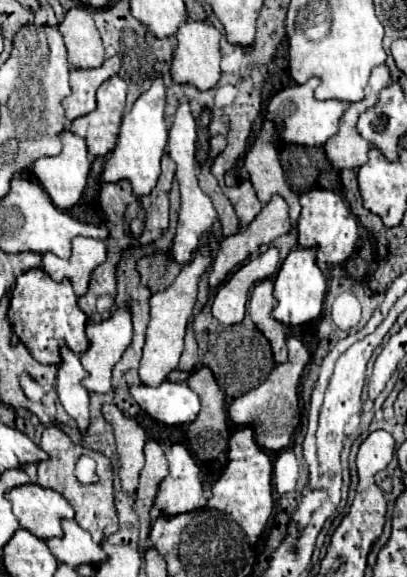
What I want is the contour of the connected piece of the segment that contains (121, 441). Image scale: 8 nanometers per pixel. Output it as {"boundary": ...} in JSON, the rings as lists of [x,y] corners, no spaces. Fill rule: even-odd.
{"boundary":[[[105,404],[103,406],[103,416],[107,422],[111,422],[115,430],[115,440],[117,440],[117,450],[119,450],[119,478],[121,478],[121,488],[127,494],[135,494],[139,486],[139,474],[145,464],[145,444],[147,436],[145,430],[133,420],[131,416],[123,414],[115,404]]]}

